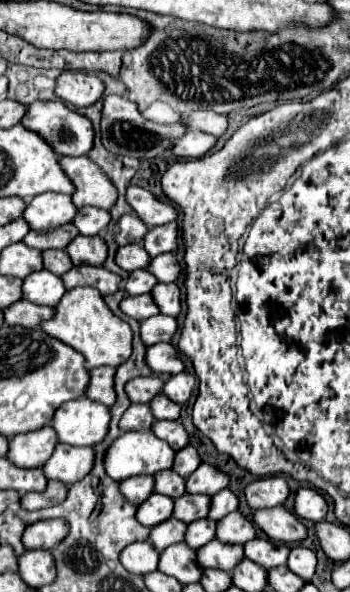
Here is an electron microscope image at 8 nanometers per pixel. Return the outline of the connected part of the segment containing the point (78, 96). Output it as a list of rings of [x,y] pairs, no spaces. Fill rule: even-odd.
[[[63,72],[57,78],[55,94],[77,108],[91,106],[105,94],[105,84],[101,78],[89,72]]]

